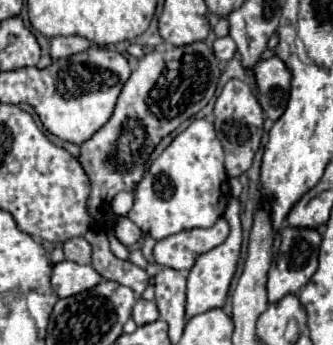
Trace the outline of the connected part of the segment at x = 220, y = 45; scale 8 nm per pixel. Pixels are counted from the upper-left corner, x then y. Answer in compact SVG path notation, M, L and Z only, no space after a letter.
M229 36L217 38L217 40L213 42L213 54L215 54L217 60L225 60L225 62L231 60L233 54L235 54L235 50L237 50L237 46L235 46L235 42L233 42Z

